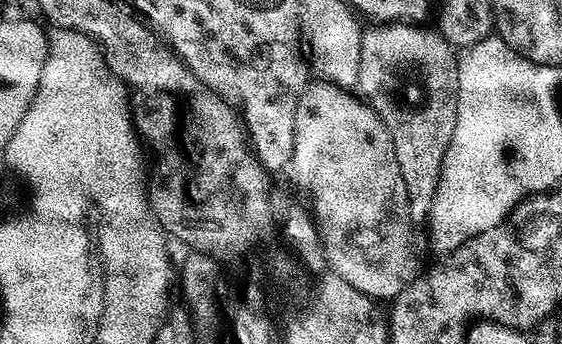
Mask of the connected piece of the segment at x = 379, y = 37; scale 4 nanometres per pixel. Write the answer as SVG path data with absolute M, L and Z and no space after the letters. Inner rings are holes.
M402 23L368 28L362 33L358 91L376 111L391 136L399 170L407 186L409 215L415 224L428 219L442 159L456 120L458 92L454 47L434 29Z

